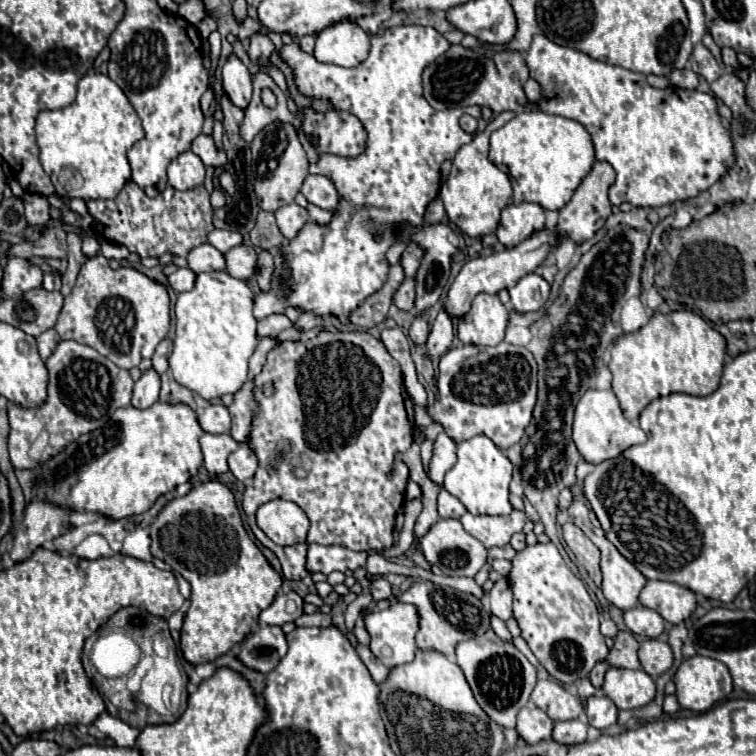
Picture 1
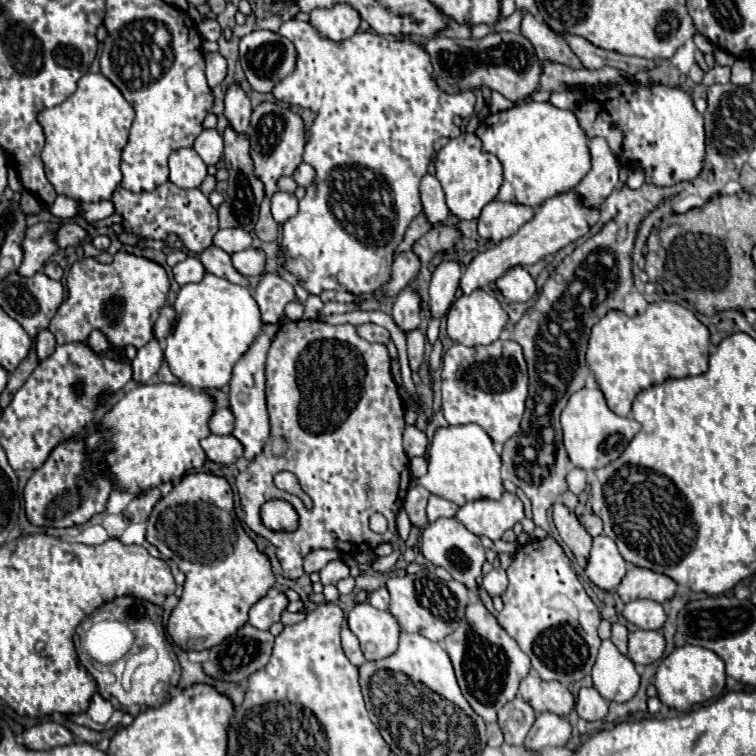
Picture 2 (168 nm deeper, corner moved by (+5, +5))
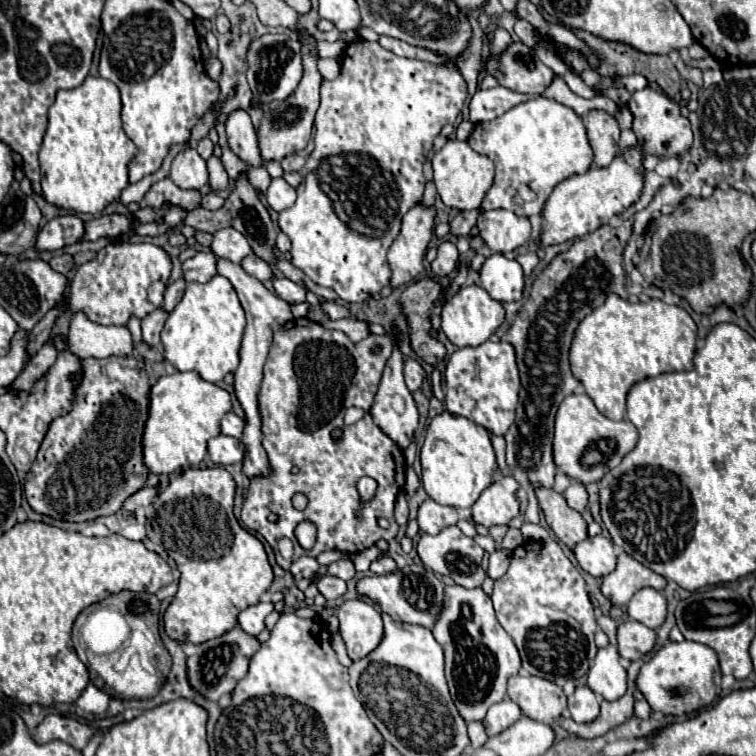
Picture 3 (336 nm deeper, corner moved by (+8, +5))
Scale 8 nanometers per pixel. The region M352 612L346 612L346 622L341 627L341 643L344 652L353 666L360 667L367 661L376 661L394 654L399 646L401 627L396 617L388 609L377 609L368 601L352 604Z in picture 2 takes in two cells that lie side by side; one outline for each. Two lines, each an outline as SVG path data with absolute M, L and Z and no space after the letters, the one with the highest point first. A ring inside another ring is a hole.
M368 601L352 604L352 612L346 612L346 623L358 637L362 653L367 661L376 661L394 654L399 646L401 627L388 609L377 609Z
M344 622L341 627L341 643L349 662L351 662L353 666L360 667L367 662L362 653L358 637L353 634L346 622Z

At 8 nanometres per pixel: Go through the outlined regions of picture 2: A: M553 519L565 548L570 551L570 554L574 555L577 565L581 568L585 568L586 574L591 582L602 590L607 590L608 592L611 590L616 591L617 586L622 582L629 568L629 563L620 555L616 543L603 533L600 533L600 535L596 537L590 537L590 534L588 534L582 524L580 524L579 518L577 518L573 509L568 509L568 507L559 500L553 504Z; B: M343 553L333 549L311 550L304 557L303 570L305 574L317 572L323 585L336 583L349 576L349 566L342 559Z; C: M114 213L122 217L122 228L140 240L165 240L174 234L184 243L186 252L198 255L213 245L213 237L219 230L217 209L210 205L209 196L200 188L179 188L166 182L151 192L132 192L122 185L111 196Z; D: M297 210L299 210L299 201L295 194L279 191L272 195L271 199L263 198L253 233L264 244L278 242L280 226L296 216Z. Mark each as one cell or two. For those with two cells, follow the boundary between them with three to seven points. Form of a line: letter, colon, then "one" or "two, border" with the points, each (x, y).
A: two, border (593, 537), (589, 553), (585, 569)
B: two, border (342, 560), (334, 559), (330, 561), (319, 573)
C: one
D: two, border (271, 199), (271, 215), (280, 225)

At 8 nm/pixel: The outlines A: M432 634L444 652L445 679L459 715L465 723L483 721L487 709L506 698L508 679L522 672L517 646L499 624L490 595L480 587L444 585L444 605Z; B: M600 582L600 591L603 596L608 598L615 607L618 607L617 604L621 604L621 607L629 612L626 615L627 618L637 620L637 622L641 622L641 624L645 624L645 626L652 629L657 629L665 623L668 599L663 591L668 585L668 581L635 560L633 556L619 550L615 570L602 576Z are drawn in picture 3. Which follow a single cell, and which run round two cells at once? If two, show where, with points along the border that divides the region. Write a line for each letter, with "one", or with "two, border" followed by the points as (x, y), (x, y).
A: one
B: two, border (662, 592), (659, 589), (645, 586), (639, 589), (624, 606)

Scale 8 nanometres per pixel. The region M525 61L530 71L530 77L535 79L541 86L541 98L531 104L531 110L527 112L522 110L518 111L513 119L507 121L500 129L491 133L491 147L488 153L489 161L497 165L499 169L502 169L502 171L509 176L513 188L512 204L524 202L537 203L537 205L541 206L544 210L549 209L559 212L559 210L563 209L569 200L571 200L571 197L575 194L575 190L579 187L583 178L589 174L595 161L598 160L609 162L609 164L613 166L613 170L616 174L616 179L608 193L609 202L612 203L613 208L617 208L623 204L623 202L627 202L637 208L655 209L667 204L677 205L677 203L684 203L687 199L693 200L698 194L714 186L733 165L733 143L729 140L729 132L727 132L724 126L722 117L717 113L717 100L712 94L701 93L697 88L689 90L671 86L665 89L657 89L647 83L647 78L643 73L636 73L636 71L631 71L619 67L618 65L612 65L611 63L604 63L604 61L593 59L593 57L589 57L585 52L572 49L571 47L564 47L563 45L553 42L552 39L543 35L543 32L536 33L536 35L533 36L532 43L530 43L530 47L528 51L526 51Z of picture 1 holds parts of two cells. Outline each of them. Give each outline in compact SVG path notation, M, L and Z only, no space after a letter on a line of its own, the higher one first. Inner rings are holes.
M543 32L536 33L536 35L533 36L532 43L530 43L528 51L526 51L525 61L530 71L530 77L535 79L542 89L541 98L538 99L538 101L533 102L531 107L536 108L536 110L566 117L566 119L573 119L578 121L578 123L581 123L581 125L585 127L585 130L588 131L589 135L591 135L596 160L607 161L613 166L616 179L608 193L609 202L612 203L613 208L617 208L623 204L623 202L627 202L637 208L655 209L667 204L677 205L677 203L684 203L687 199L693 200L698 194L706 191L711 186L714 186L714 184L716 184L716 182L718 182L718 180L725 175L725 172L733 165L733 143L729 140L729 132L727 132L726 127L724 126L722 117L717 113L717 100L712 94L701 93L697 88L689 90L671 86L665 89L657 89L647 83L647 78L643 73L636 73L636 71L631 71L619 67L618 65L612 65L611 63L604 63L604 61L593 59L593 57L589 57L585 52L572 49L571 47L564 47L563 45L553 42L552 39L543 35Z
M531 110L518 111L513 119L507 121L497 131L490 135L490 151L488 158L491 163L502 169L511 182L512 204L537 203L544 210L558 211L563 209L575 194L575 190L589 174L595 164L595 150L591 135L585 127L573 119L566 119L560 115L547 113L546 111Z

